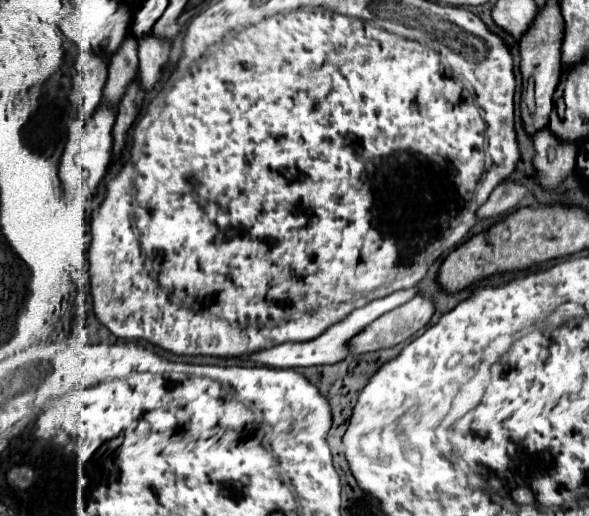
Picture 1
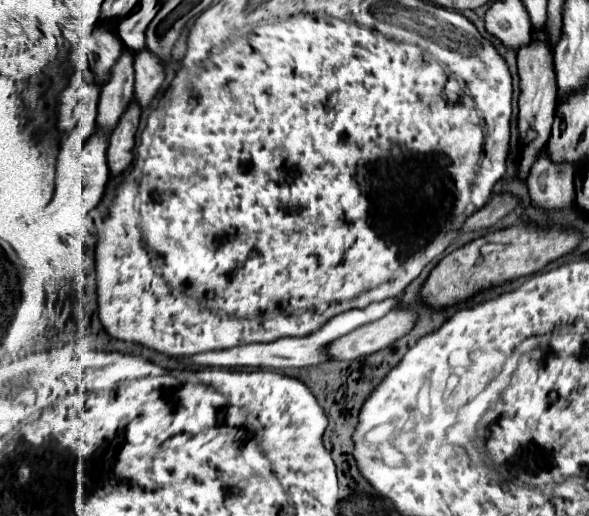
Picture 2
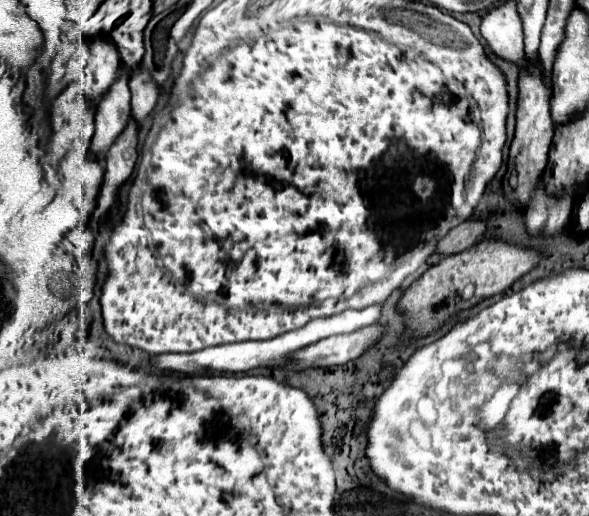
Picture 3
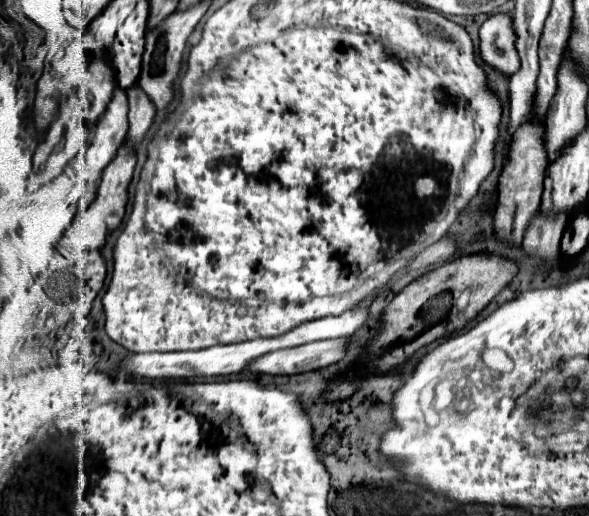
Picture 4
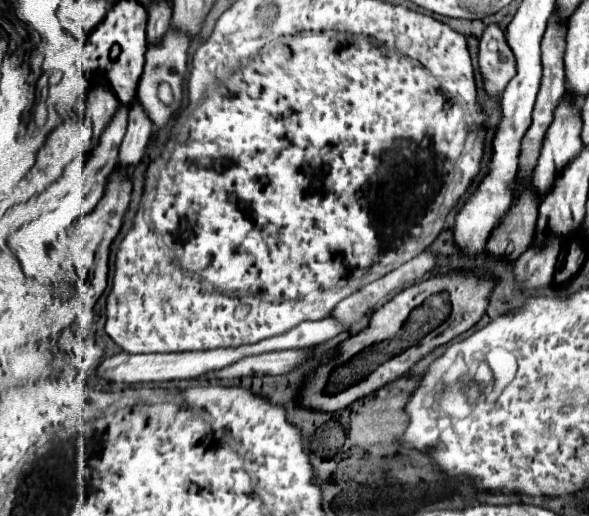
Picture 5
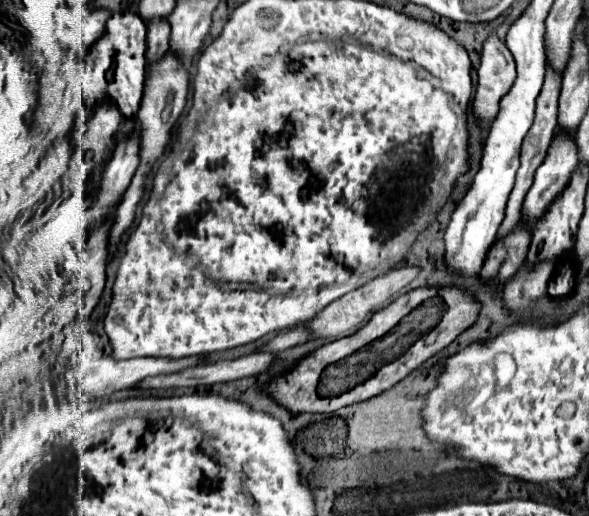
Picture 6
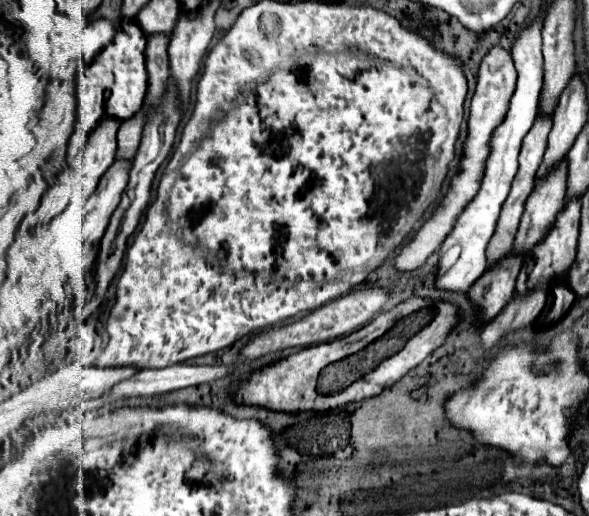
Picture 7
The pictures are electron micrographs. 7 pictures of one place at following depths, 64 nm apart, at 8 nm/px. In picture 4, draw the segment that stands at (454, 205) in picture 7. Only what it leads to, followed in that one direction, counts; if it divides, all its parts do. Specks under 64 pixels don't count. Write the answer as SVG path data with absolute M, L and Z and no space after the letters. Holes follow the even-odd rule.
M510 14L492 16L480 28L480 58L506 78L520 68L514 38Z

